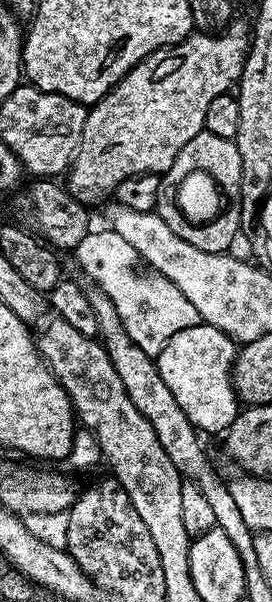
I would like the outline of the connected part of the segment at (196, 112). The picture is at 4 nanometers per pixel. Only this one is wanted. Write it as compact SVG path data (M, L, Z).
M236 19L227 26L226 31L193 31L177 45L156 49L146 59L139 61L104 98L88 109L80 145L66 173L66 188L72 196L92 205L98 197L113 194L117 185L127 178L148 173L162 175L169 170L186 143L203 132L211 101L218 95L229 92L234 83L239 82L248 54L249 33L249 26Z

